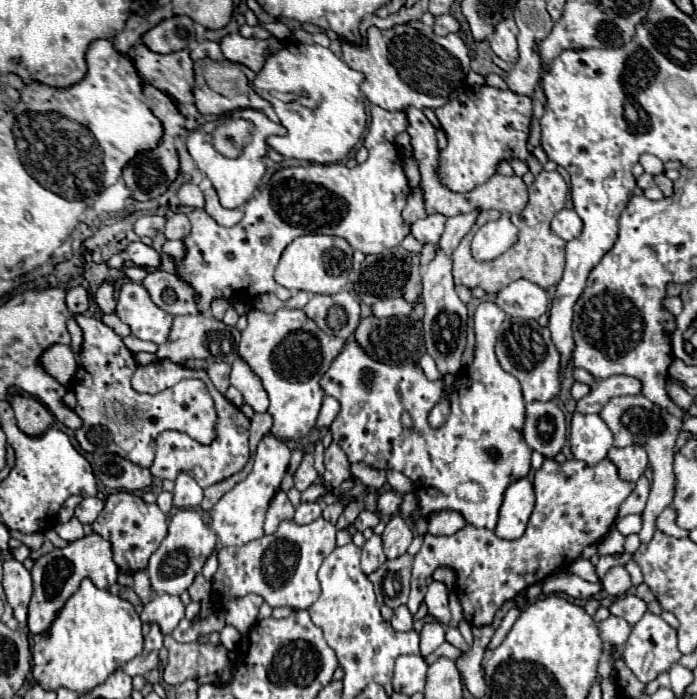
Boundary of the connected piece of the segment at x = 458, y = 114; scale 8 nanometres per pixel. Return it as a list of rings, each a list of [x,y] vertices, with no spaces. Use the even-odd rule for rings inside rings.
[[[487,85],[469,87],[457,99],[435,109],[435,115],[447,135],[447,147],[439,151],[439,177],[441,183],[455,193],[467,193],[485,183],[501,161],[521,159],[529,165],[529,171],[537,175],[543,167],[527,151],[527,135],[531,121],[531,99],[513,91],[501,91]]]

